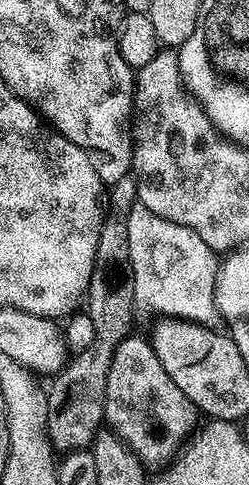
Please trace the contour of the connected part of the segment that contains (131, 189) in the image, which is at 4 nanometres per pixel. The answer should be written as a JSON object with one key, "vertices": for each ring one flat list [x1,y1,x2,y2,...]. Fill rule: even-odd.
{"vertices":[[126,175,110,184,107,191,107,212,104,214,101,233,98,235,97,252,94,258,93,273,90,274,87,293,84,296,85,312,93,323,93,342,87,349,76,352,67,366,54,376,47,389,48,415,46,427,54,452,64,455,73,451,86,450,102,428,104,418,105,385,108,384,109,367,117,346,132,334,133,317,137,304,132,277,132,262,129,261,129,213,137,205,136,181,133,175]]}

